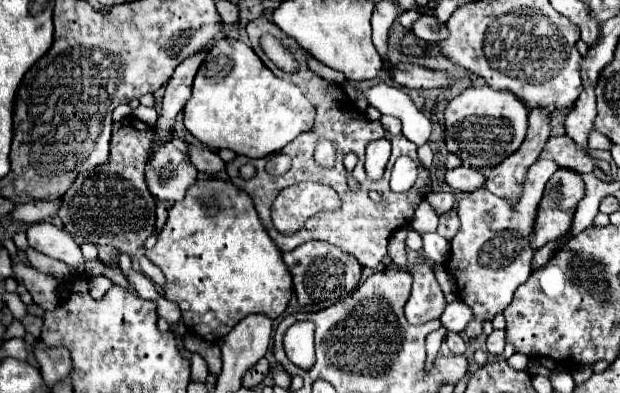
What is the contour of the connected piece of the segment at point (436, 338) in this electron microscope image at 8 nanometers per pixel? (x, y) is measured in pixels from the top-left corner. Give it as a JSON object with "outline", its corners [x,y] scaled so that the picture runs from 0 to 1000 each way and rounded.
{"outline":[[[716,832],[708,835],[705,842],[694,847],[687,858],[687,896],[689,919],[685,924],[685,941],[695,941],[700,916],[710,891],[711,873],[721,850],[721,840]]]}

